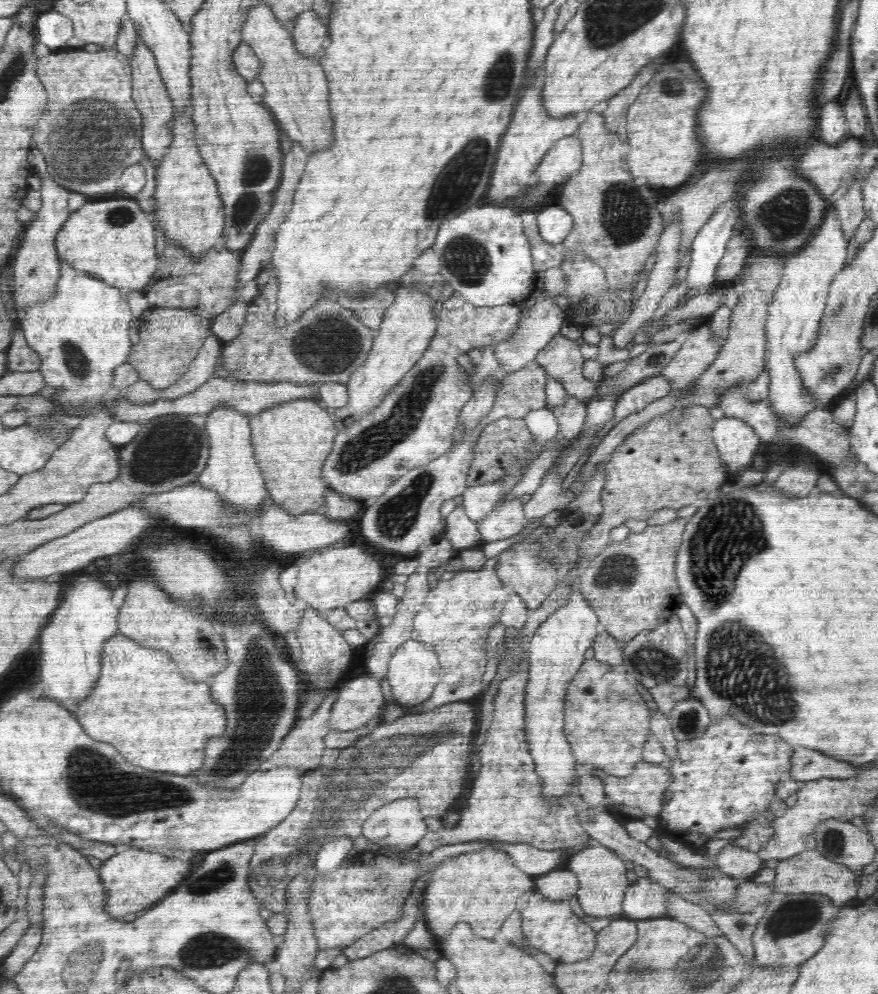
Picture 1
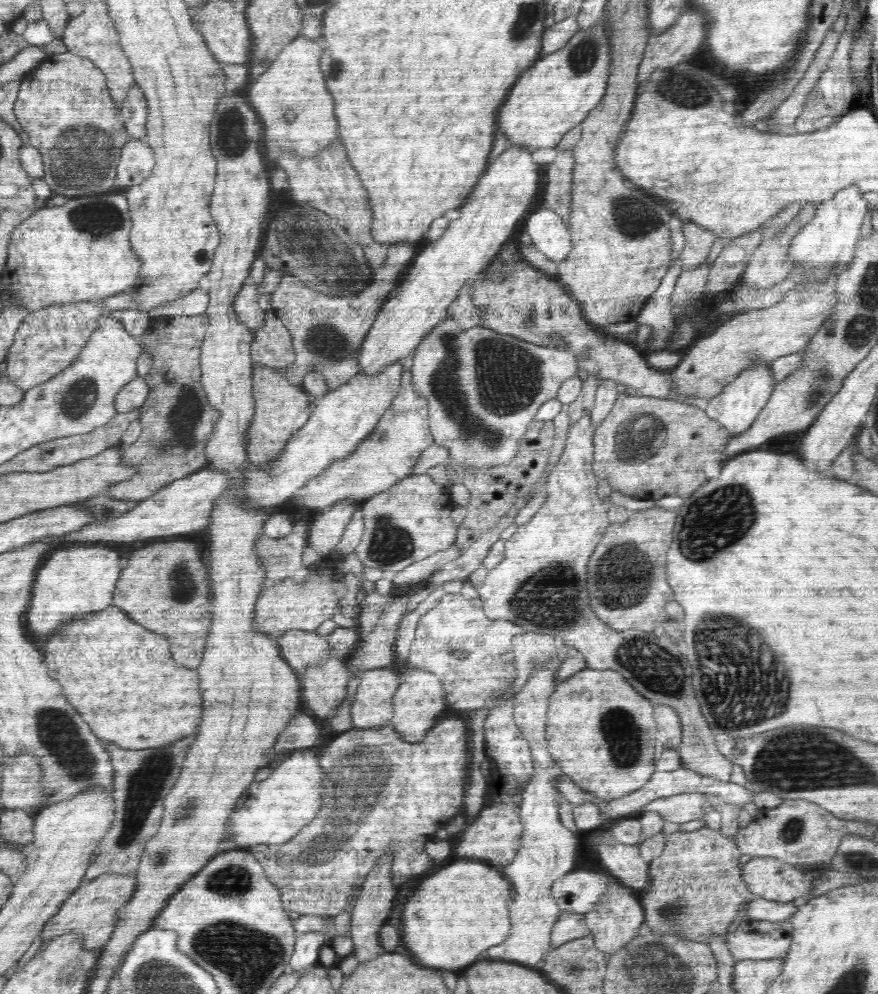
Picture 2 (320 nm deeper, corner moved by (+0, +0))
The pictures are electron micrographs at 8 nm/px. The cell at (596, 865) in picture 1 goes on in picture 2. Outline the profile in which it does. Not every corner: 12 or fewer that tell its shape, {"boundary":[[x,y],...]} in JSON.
{"boundary":[[609,874],[609,896],[584,914],[594,946],[613,955],[645,928],[634,893]]}

